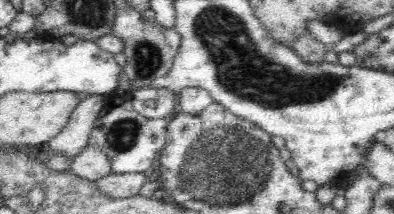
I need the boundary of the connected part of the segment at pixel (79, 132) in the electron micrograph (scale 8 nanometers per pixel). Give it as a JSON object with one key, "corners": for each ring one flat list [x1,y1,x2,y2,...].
{"corners":[[98,94,82,95,81,102,71,112,69,122,49,141,51,154,75,158,89,143,94,120,99,118,105,101,106,97]]}

